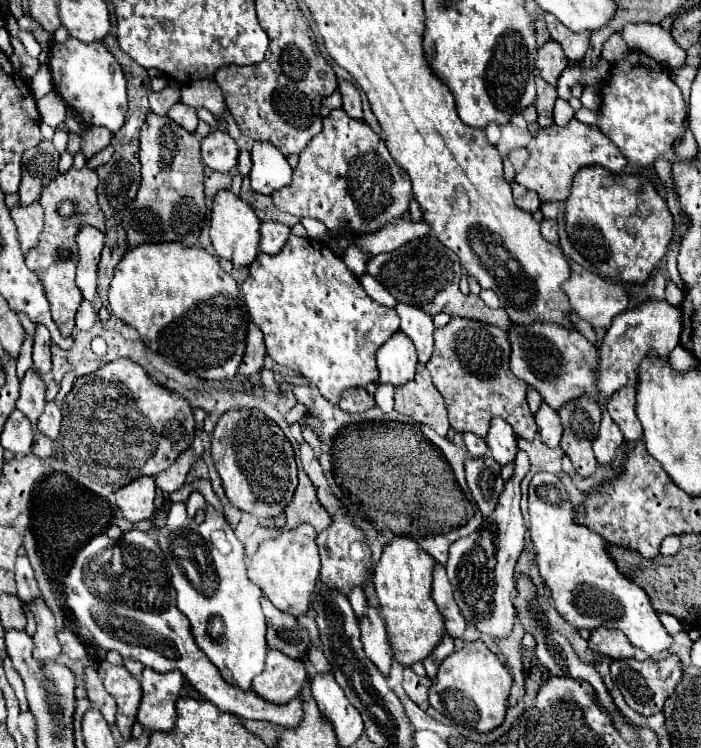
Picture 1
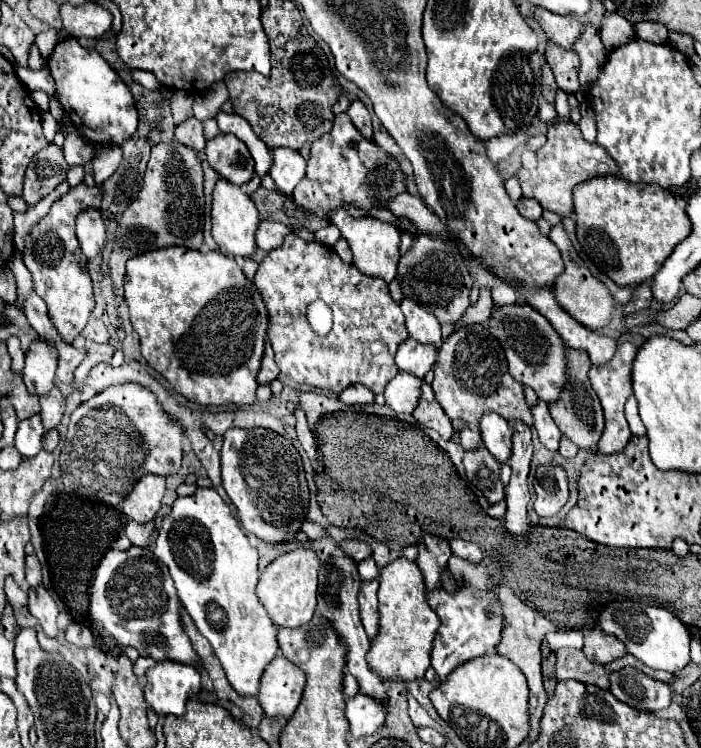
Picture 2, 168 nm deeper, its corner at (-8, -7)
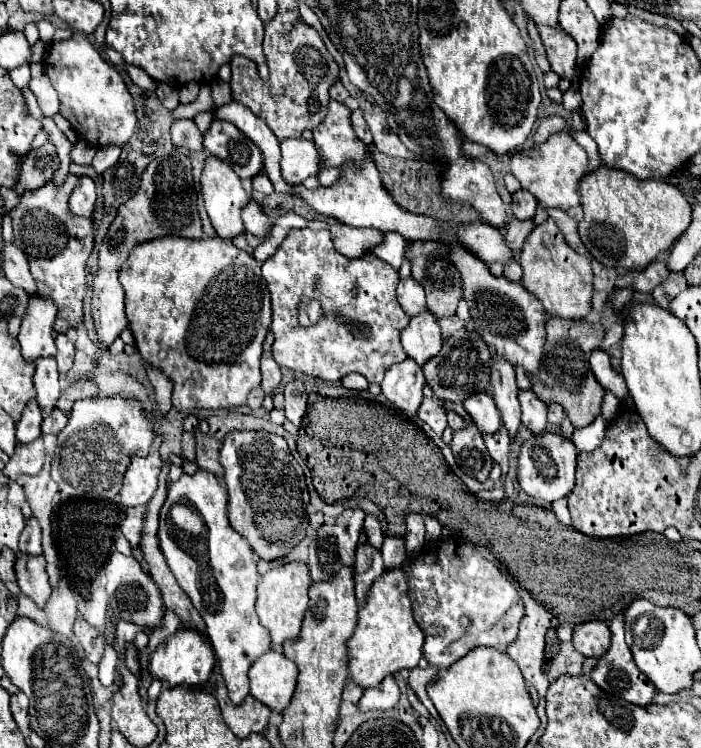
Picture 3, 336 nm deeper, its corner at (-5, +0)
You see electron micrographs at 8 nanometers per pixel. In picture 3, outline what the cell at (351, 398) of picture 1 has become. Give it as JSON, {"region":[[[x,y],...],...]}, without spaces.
{"region":[[[352,373],[352,375],[344,377],[344,379],[342,379],[342,385],[344,385],[346,389],[356,389],[356,391],[368,389],[368,381],[366,381],[360,373]]]}

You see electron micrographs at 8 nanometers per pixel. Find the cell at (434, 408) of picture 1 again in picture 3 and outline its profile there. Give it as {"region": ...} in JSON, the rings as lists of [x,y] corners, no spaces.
{"region":[[[424,397],[418,413],[416,413],[424,423],[428,423],[438,435],[442,435],[442,431],[446,429],[446,411],[442,407],[440,401],[432,399],[432,397]]]}

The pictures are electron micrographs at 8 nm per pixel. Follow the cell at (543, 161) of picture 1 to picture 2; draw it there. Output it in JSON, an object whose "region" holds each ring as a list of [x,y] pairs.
{"region":[[[555,122],[549,126],[547,144],[537,152],[537,166],[533,170],[521,168],[517,172],[519,184],[523,188],[525,198],[535,198],[545,210],[551,210],[559,216],[569,216],[573,212],[573,186],[595,176],[617,174],[615,162],[599,144],[589,144],[581,138],[579,126],[573,122]]]}

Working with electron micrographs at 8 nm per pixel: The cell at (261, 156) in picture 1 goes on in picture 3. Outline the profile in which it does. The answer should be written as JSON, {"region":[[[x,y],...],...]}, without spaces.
{"region":[[[288,139],[280,143],[282,147],[282,177],[290,185],[300,185],[306,177],[318,175],[320,159],[316,145],[306,139]]]}

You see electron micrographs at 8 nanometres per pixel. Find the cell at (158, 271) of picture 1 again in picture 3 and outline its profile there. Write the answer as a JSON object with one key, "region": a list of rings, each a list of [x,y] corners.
{"region":[[[164,237],[164,239],[152,239],[148,243],[136,245],[132,249],[130,257],[120,269],[120,283],[126,291],[126,315],[130,321],[130,329],[136,341],[136,347],[144,361],[150,365],[156,365],[168,379],[174,383],[172,391],[172,405],[178,411],[186,409],[220,409],[220,407],[242,407],[246,405],[248,393],[260,385],[260,355],[262,355],[262,343],[266,339],[266,333],[270,329],[272,321],[272,309],[270,309],[270,293],[266,289],[266,281],[260,273],[260,263],[254,261],[254,257],[238,247],[232,245],[232,241],[224,241],[220,237],[194,241],[194,239],[182,239],[182,237]]]}

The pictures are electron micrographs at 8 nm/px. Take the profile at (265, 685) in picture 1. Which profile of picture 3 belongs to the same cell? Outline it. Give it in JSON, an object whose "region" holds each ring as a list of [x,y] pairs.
{"region":[[[270,649],[250,669],[250,693],[270,709],[284,711],[294,695],[298,669],[284,653]]]}

